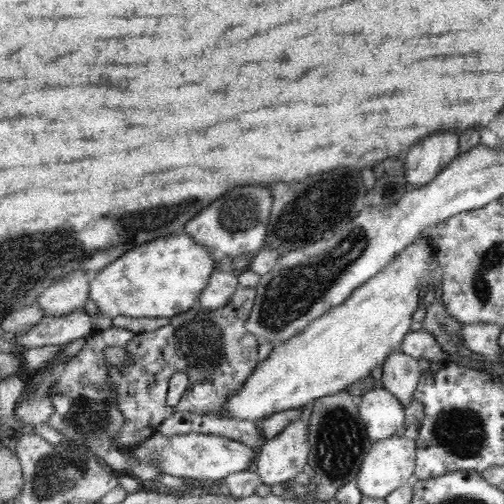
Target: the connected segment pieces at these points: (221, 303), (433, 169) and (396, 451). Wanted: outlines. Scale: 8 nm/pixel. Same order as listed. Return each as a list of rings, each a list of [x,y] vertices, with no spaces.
[[[214,272],[208,288],[200,296],[200,304],[204,310],[220,310],[230,304],[230,298],[238,290],[238,272]]]
[[[436,132],[416,142],[406,158],[406,178],[414,188],[422,188],[460,156],[460,136],[456,132]]]
[[[392,436],[380,442],[374,442],[372,450],[364,456],[360,474],[358,474],[358,484],[362,490],[364,498],[372,498],[372,500],[386,500],[394,490],[398,490],[400,486],[414,482],[414,474],[416,474],[416,454],[418,454],[418,446],[416,440],[412,438],[400,438],[400,436]]]

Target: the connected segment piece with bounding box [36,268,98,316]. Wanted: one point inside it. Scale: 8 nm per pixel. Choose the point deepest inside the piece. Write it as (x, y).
(70, 294)

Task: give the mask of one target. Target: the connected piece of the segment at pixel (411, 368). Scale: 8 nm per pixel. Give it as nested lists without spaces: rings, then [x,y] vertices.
[[[394,348],[388,358],[384,360],[384,372],[382,372],[382,382],[384,390],[390,392],[392,396],[398,396],[404,408],[412,406],[414,402],[414,392],[418,388],[420,380],[420,368],[418,360],[404,354],[400,348]]]

